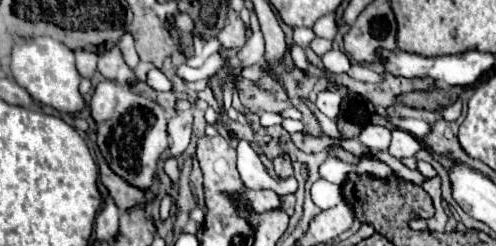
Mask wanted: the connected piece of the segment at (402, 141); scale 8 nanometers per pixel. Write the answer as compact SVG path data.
M399 128L393 130L393 138L391 138L391 146L389 146L391 156L409 158L409 156L415 156L421 148L423 148L423 144L413 134L399 130Z

